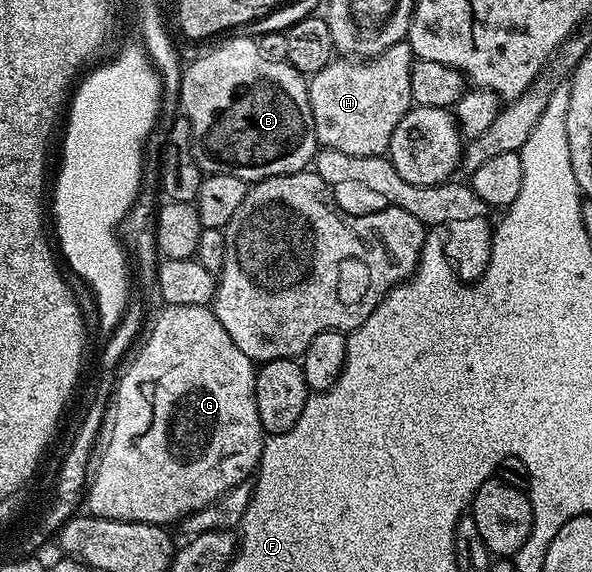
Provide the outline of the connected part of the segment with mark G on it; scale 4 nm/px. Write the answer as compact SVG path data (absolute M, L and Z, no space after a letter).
M166 305L161 308L158 320L154 323L154 328L150 331L150 336L146 339L146 344L138 351L138 356L130 363L130 368L126 372L121 372L116 385L121 387L122 395L113 395L118 400L118 423L114 423L114 439L110 439L107 446L101 448L102 456L98 459L98 468L93 468L92 478L88 483L88 490L84 495L84 507L87 512L96 517L105 519L119 519L120 521L132 521L133 523L157 523L159 525L177 524L186 516L196 513L196 509L204 509L216 497L223 495L232 485L240 481L250 479L255 474L258 460L262 457L262 445L264 442L264 432L260 425L260 413L256 413L256 397L254 396L254 377L256 374L256 364L253 359L244 357L228 337L224 325L214 316L213 310L209 306L200 305L176 305L175 307Z

